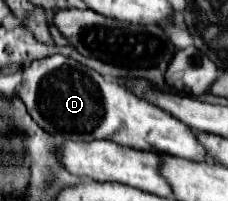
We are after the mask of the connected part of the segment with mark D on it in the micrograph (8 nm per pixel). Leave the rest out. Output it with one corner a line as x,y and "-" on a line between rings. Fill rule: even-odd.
52,55
44,57
40,61
32,61
28,69
22,69
22,83
16,87
18,97
24,101
30,117
56,141
94,141
94,139
110,139
118,145
132,147
132,149
142,149
142,151
154,151
154,153
164,153
164,155
176,155
192,161
206,161
206,149
196,141
196,133
172,117
170,113
162,111
156,105
150,105
142,97
136,97
132,91
128,91
124,85
116,81
106,81
100,73
94,69
64,57
64,55

